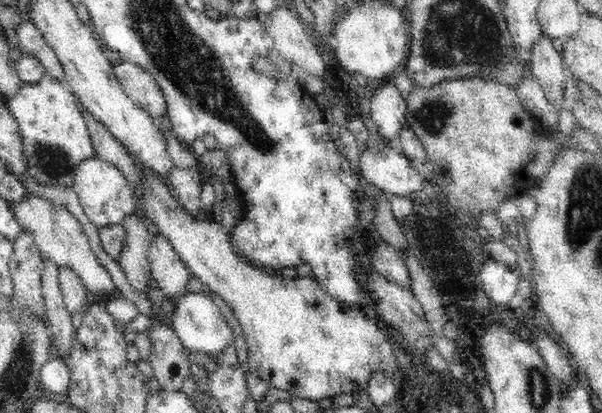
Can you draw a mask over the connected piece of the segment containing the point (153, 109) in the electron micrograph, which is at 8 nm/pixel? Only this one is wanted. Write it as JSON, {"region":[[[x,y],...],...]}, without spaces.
{"region":[[[124,61],[114,67],[118,83],[125,91],[125,94],[140,107],[154,117],[156,120],[167,115],[168,108],[166,95],[160,89],[156,78],[141,67]]]}

